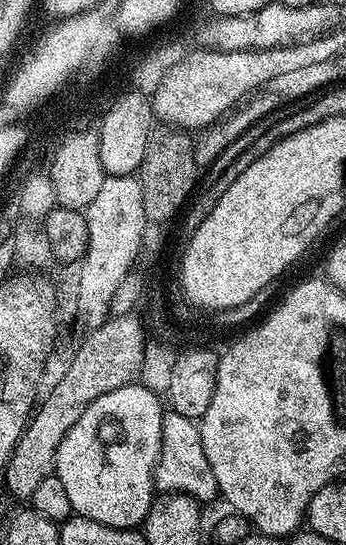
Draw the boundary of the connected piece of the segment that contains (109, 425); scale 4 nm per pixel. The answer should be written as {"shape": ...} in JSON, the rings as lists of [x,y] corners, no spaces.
{"shape":[[[133,382],[96,398],[87,406],[76,424],[68,430],[56,450],[54,472],[60,478],[77,515],[113,528],[145,525],[146,515],[156,495],[156,469],[162,454],[162,414],[159,393],[141,382]]]}

